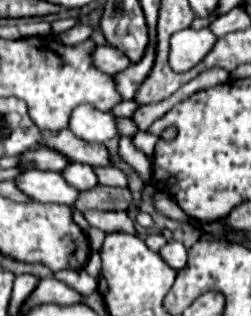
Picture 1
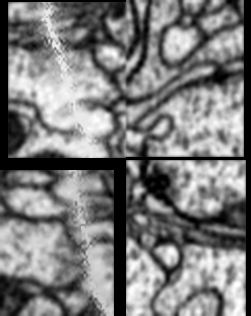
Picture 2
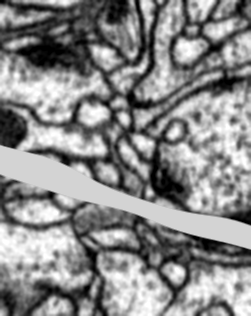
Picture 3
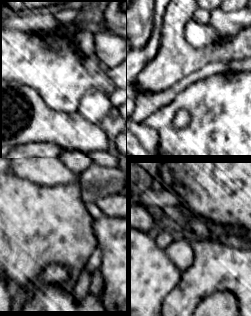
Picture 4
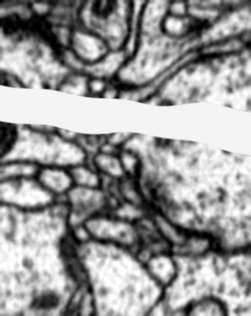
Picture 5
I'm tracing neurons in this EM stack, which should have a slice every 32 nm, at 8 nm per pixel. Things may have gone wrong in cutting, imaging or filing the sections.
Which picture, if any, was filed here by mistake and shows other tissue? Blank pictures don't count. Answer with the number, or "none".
none

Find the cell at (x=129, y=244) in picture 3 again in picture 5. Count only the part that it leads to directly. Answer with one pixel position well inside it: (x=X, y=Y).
(x=104, y=228)

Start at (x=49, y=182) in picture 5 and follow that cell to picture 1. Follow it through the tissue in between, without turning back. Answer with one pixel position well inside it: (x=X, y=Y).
(x=80, y=176)

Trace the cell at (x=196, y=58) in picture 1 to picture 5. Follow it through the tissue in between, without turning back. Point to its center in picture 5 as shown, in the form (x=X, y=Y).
(x=180, y=27)

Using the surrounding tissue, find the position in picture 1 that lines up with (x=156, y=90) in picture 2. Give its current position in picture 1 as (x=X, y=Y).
(x=164, y=95)

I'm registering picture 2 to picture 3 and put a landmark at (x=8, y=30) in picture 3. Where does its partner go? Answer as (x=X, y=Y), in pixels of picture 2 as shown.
(x=17, y=26)

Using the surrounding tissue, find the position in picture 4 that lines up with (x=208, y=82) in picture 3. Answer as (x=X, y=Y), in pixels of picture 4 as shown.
(x=216, y=72)

